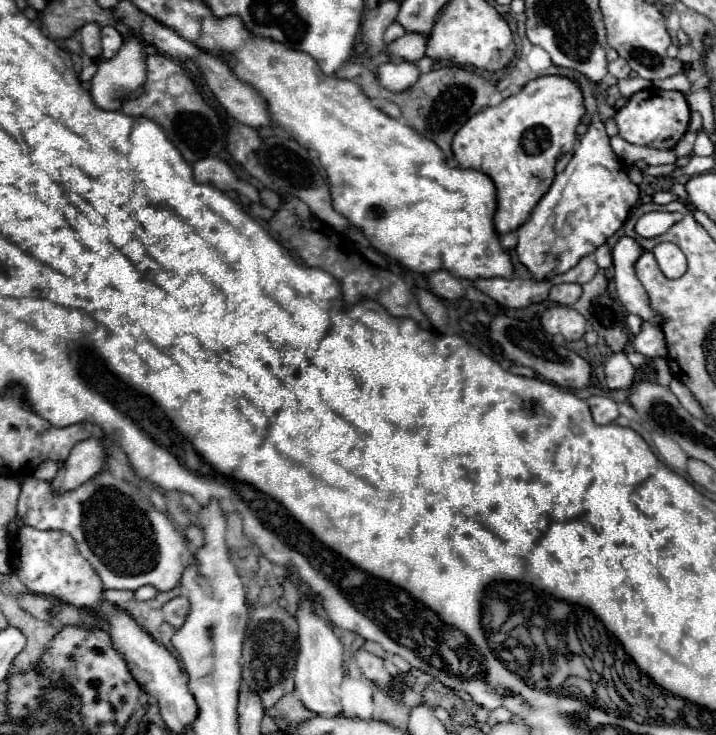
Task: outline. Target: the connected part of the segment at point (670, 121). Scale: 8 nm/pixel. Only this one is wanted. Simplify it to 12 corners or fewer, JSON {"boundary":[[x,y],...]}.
{"boundary":[[646,88],[614,116],[632,144],[674,148],[690,106],[682,92]]}

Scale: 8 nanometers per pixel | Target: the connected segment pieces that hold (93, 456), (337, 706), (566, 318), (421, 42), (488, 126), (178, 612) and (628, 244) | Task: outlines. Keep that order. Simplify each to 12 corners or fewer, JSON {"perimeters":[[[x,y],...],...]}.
{"perimeters":[[[96,438],[76,444],[50,482],[64,494],[94,478],[106,454]],[[308,598],[296,612],[302,704],[340,716],[344,648]],[[550,306],[540,324],[548,334],[580,340],[584,316],[568,306]],[[404,34],[386,52],[418,62],[424,56],[422,34]],[[542,76],[474,114],[458,168],[496,186],[496,232],[548,192],[584,116],[580,86]],[[176,596],[162,606],[164,620],[180,628],[190,602]],[[622,236],[612,248],[618,300],[642,320],[654,320],[636,276],[644,254],[638,240]]]}

